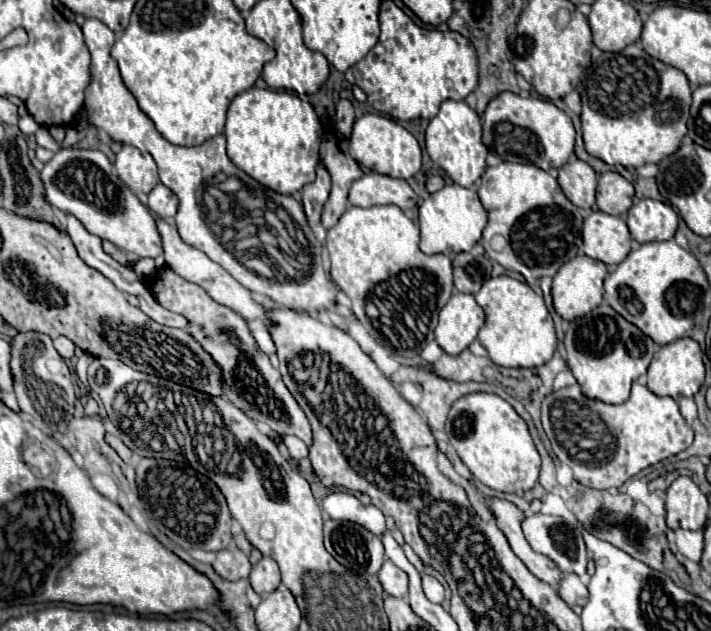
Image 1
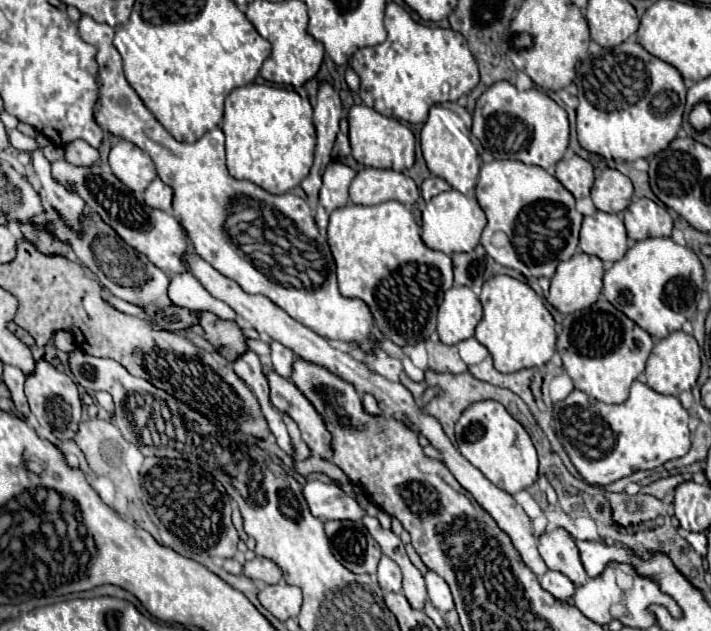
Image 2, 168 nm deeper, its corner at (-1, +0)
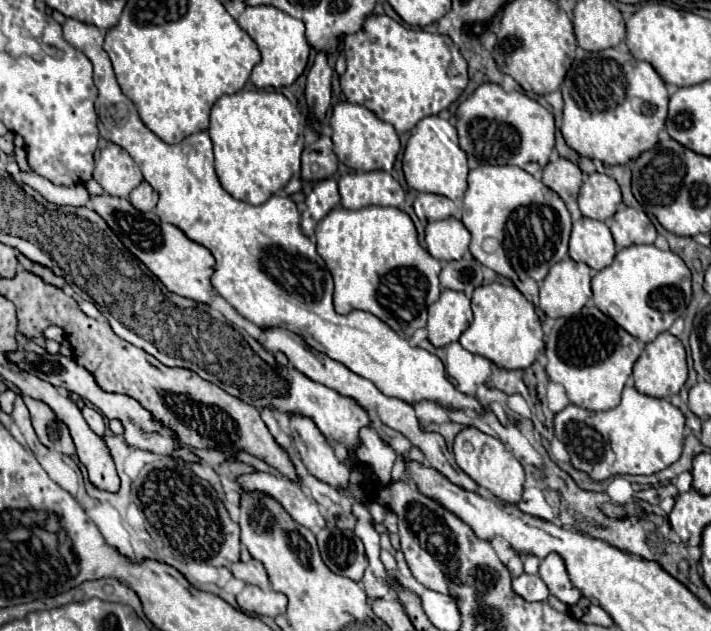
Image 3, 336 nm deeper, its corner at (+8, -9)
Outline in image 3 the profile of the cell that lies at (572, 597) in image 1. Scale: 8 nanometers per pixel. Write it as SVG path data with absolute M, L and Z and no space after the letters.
M530 574L514 578L512 580L512 590L528 602L548 600L548 596L550 596L550 588L544 584L544 580L540 576L530 576Z

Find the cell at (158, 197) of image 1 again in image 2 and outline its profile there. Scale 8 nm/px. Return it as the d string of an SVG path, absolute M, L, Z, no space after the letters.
M155 177L153 183L149 183L149 187L145 189L145 203L149 207L171 211L171 199L173 199L173 189L165 185L159 177Z

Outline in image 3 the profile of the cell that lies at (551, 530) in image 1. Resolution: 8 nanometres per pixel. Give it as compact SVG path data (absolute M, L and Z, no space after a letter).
M550 554L540 562L540 576L548 584L550 592L566 604L576 604L580 598L580 590L572 586L568 572L564 568L564 560L558 554Z

